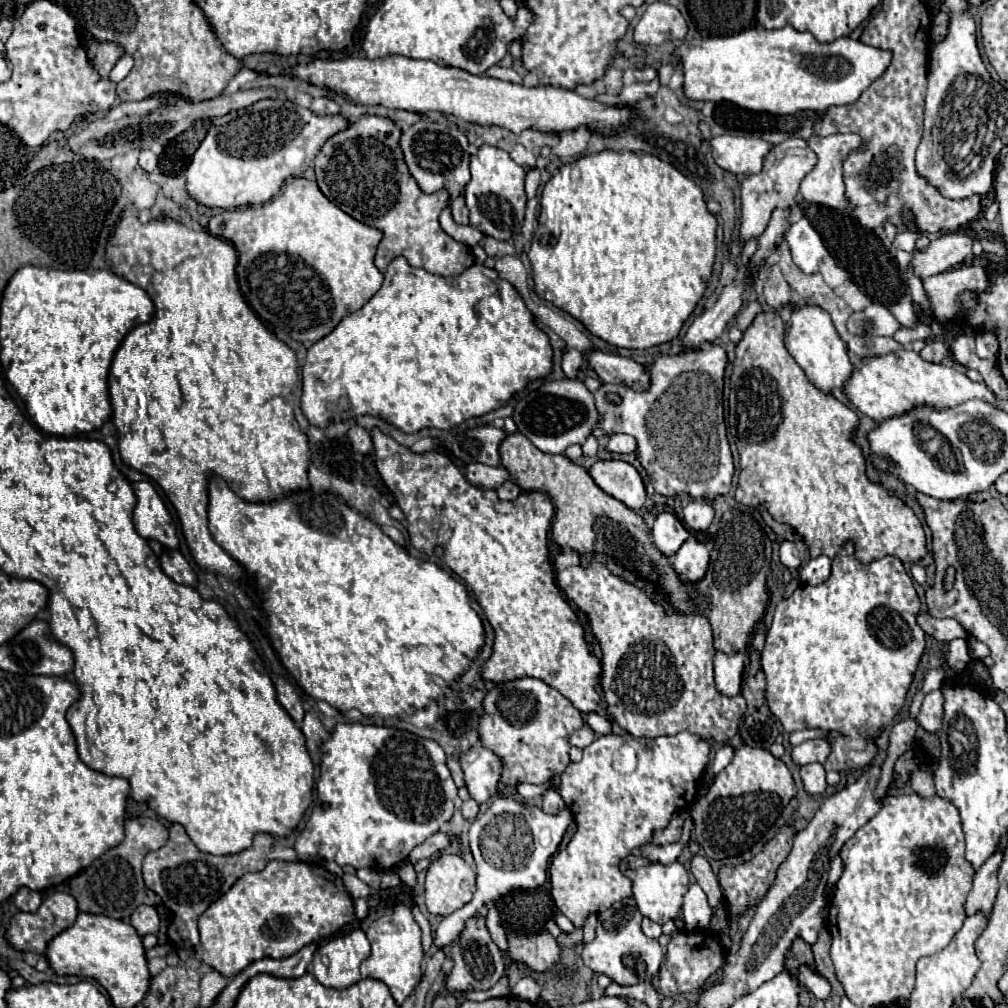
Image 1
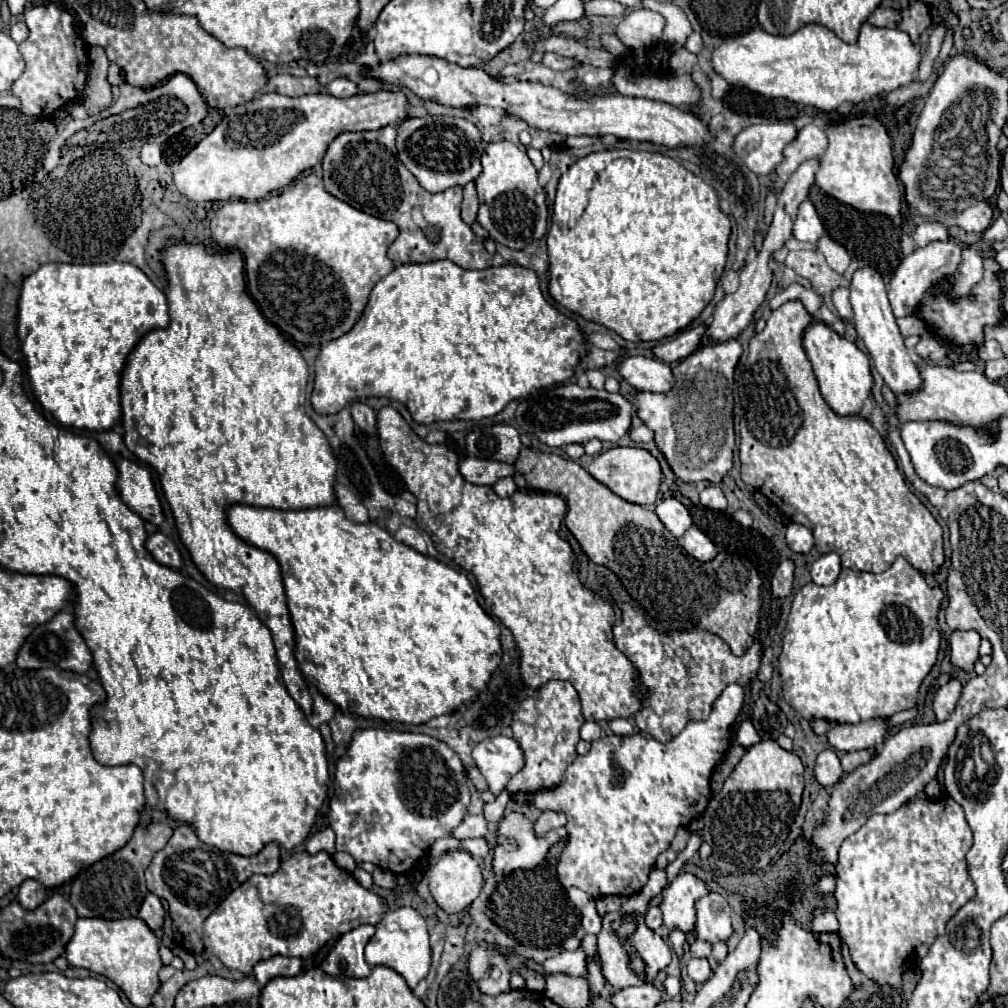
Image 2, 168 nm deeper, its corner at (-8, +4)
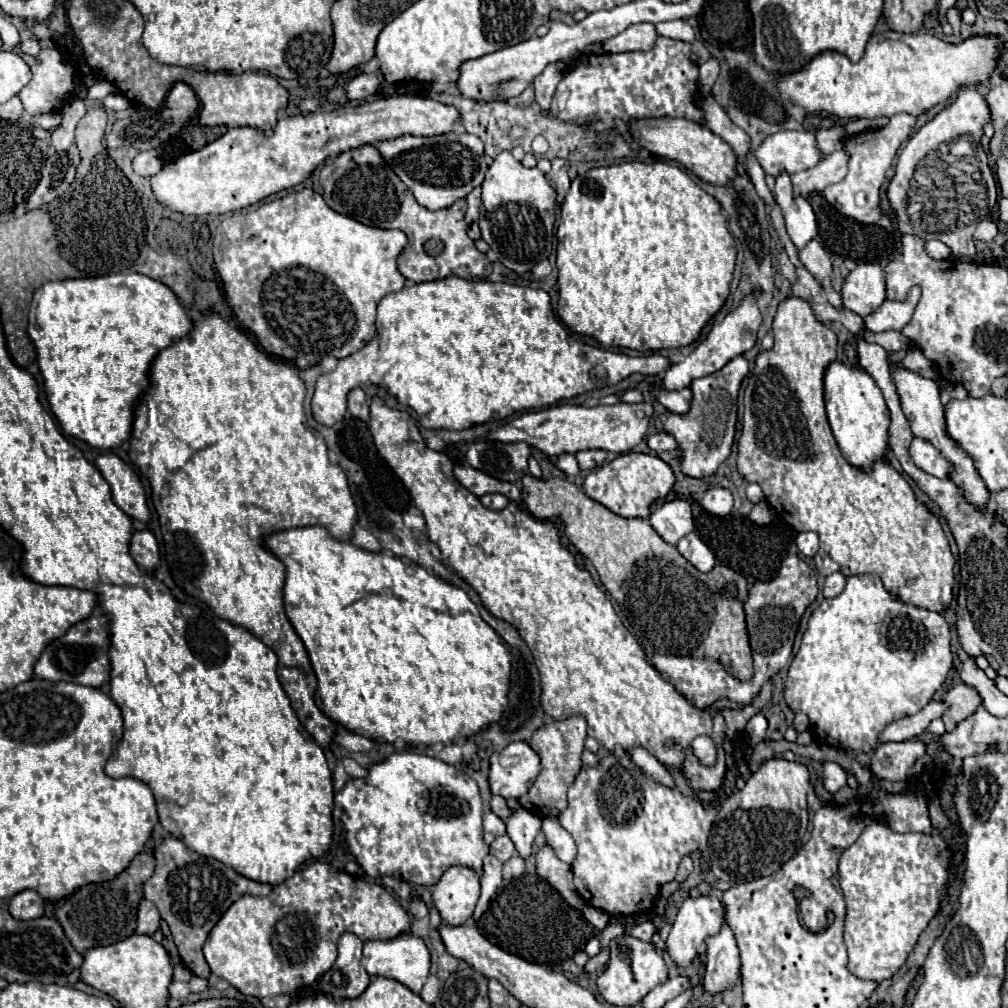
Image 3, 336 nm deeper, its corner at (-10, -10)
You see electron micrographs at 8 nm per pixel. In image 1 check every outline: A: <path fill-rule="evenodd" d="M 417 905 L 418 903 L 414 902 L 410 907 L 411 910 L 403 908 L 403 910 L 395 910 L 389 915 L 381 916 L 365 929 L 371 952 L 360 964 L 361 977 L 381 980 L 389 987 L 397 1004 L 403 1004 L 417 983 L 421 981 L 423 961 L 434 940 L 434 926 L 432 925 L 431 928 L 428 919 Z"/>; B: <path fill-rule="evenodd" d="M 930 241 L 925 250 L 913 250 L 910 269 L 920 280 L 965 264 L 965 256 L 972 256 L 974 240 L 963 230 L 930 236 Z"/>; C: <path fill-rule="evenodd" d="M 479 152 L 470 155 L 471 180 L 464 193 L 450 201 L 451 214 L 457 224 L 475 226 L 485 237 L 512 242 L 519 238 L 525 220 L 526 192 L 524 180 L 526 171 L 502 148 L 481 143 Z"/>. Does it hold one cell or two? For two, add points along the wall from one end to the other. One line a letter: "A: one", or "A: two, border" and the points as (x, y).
A: two, border (411, 910), (410, 914), (420, 928), (420, 945), (425, 955)
B: one
C: two, border (463, 194), (467, 208), (470, 222)

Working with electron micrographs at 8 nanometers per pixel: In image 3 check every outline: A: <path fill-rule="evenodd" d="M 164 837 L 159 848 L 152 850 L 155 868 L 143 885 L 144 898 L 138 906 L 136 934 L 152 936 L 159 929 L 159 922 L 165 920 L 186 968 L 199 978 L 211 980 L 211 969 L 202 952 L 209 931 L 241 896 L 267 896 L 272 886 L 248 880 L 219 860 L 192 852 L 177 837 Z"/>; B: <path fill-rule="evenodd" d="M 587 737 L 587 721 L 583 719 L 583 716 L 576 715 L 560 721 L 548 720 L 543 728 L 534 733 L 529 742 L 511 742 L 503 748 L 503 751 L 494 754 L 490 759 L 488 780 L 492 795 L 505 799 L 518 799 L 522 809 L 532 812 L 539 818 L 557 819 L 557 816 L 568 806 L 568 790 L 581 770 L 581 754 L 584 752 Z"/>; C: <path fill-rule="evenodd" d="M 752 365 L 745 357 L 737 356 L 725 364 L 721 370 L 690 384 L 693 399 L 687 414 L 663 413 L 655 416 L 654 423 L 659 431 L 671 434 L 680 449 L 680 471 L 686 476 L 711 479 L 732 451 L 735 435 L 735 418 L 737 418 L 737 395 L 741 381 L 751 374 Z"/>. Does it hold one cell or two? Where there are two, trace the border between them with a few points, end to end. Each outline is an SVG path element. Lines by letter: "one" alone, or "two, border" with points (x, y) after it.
A: two, border (144, 897), (154, 905), (161, 919)
B: two, border (529, 742), (540, 758), (541, 767), (527, 791), (518, 799)
C: one

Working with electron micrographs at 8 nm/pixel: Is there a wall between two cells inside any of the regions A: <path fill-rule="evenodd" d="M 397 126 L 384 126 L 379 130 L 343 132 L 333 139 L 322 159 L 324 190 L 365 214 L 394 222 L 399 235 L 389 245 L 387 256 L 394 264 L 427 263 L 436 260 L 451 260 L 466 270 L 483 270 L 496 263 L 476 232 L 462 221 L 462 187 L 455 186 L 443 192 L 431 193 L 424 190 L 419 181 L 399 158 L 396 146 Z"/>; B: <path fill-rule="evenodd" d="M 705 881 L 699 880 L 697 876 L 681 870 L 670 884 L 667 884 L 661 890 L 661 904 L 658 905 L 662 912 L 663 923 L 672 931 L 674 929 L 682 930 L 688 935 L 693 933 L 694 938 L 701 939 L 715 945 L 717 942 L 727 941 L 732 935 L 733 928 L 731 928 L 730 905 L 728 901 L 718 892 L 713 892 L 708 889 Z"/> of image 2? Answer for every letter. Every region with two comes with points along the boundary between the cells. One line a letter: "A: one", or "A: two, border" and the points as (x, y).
A: one
B: two, border (709, 890), (694, 903), (695, 922), (693, 932)

